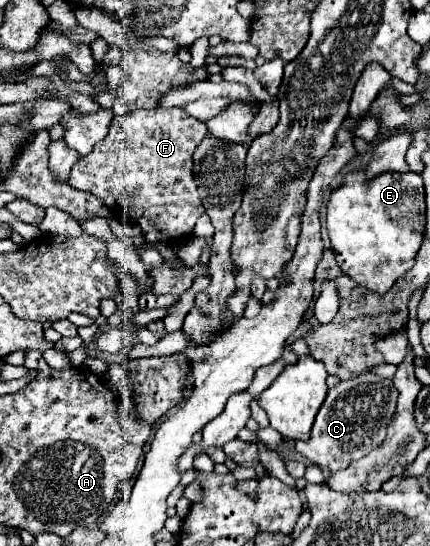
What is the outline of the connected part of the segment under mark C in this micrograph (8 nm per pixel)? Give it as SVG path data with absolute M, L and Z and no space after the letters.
M362 373L350 381L340 381L328 391L326 401L316 415L310 439L296 441L296 451L322 469L346 469L350 463L362 459L384 441L386 427L396 409L396 397L398 391L392 381L380 379L374 373Z

